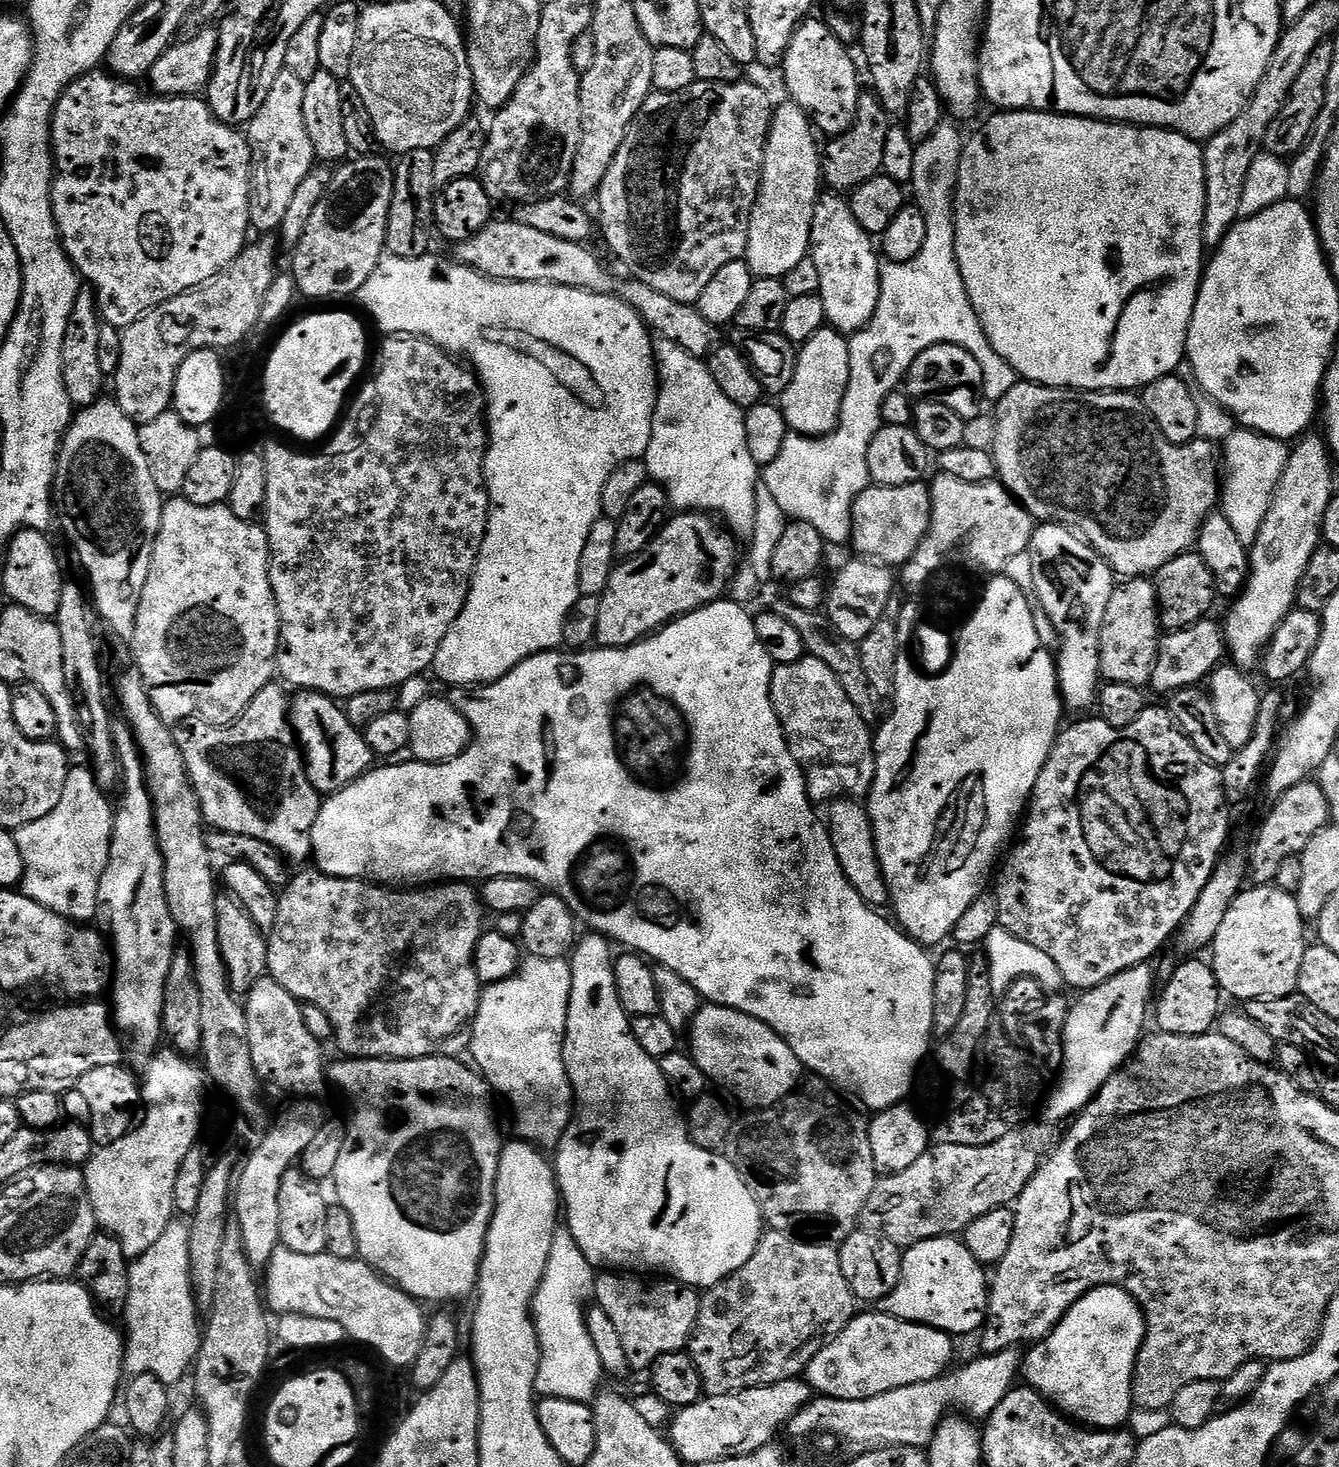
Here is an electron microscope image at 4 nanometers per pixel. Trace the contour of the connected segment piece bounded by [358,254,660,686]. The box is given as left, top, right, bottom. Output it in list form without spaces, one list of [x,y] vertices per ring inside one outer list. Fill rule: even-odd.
[[[385,254],[374,266],[374,274],[360,288],[358,301],[372,315],[372,320],[384,334],[403,334],[406,336],[422,336],[438,347],[463,358],[475,372],[480,385],[484,387],[486,415],[488,417],[488,453],[484,459],[484,481],[488,487],[488,533],[480,547],[480,557],[472,575],[472,585],[466,598],[466,606],[462,606],[462,614],[450,626],[446,638],[442,638],[442,646],[436,655],[434,665],[435,679],[447,686],[493,684],[510,670],[514,670],[523,660],[536,656],[539,652],[550,652],[564,644],[564,623],[566,614],[581,596],[578,586],[578,562],[582,562],[582,546],[586,546],[586,538],[590,534],[590,526],[601,519],[600,499],[602,486],[606,486],[606,478],[614,474],[614,470],[622,462],[638,460],[644,457],[650,446],[652,423],[656,399],[660,393],[660,385],[656,375],[656,355],[652,349],[653,333],[641,316],[626,302],[617,296],[607,296],[601,292],[587,292],[581,288],[567,288],[561,284],[535,284],[521,280],[491,280],[482,276],[466,264],[455,259],[443,260],[440,256],[429,254],[418,258],[398,258]]]

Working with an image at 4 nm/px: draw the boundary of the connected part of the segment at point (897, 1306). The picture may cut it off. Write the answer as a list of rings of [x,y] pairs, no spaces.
[[[939,1236],[911,1244],[903,1253],[902,1273],[899,1275],[898,1284],[886,1298],[877,1301],[876,1310],[899,1320],[914,1321],[915,1324],[942,1329],[951,1336],[977,1333],[987,1319],[990,1282],[985,1267],[970,1254],[964,1242],[957,1237]]]

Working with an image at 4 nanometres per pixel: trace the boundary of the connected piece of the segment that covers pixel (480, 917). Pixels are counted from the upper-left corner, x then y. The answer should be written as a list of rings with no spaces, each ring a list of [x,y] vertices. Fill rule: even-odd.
[[[319,870],[300,872],[289,879],[279,893],[278,919],[271,932],[267,933],[268,975],[286,986],[301,1005],[316,1006],[326,1014],[333,1026],[334,1044],[341,1048],[343,1055],[357,1060],[417,1060],[427,1056],[451,1056],[460,1058],[471,1049],[472,1027],[478,1014],[482,985],[478,970],[474,966],[474,954],[480,937],[486,931],[484,916],[486,909],[480,893],[468,882],[440,882],[435,886],[420,886],[415,890],[397,890],[392,886],[381,886],[367,880],[338,878]]]

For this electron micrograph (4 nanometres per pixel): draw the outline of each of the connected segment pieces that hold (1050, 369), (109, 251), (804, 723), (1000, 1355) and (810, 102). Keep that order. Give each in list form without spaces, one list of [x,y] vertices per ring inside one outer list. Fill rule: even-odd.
[[[1000,110],[995,114],[997,116],[990,117],[973,136],[967,137],[956,183],[956,257],[966,294],[986,338],[990,338],[990,346],[1010,362],[1017,377],[1051,388],[1074,388],[1077,392],[1143,390],[1158,378],[1173,375],[1176,367],[1186,360],[1184,347],[1188,341],[1190,318],[1206,267],[1203,147],[1181,132],[1098,120],[1091,116],[1066,116],[1051,110]]]
[[[107,70],[87,72],[65,90],[52,115],[52,209],[60,231],[60,240],[76,271],[94,289],[101,321],[121,330],[138,322],[138,318],[142,318],[145,312],[158,307],[162,302],[180,296],[183,292],[191,292],[193,288],[201,288],[226,266],[230,266],[230,262],[238,258],[238,254],[250,240],[248,211],[252,189],[252,151],[247,135],[233,125],[221,122],[212,113],[207,99],[199,95],[143,96],[136,88],[139,87],[135,83],[121,80]]]
[[[804,655],[798,662],[778,664],[772,670],[772,705],[784,731],[790,754],[798,762],[808,782],[808,796],[814,802],[831,802],[841,798],[864,798],[872,788],[874,770],[876,769],[876,749],[874,732],[868,723],[858,714],[854,702],[846,698],[842,682],[818,658]]]
[[[1007,1348],[1001,1352],[980,1354],[977,1360],[970,1361],[965,1368],[960,1368],[957,1372],[949,1371],[937,1380],[902,1386],[874,1398],[835,1400],[829,1396],[817,1395],[790,1417],[786,1432],[792,1436],[809,1438],[832,1433],[837,1441],[864,1444],[860,1446],[927,1449],[928,1443],[934,1438],[936,1427],[949,1415],[950,1409],[959,1409],[969,1418],[987,1418],[994,1406],[998,1406],[998,1402],[1012,1391],[1021,1372],[1021,1353],[1016,1348]],[[948,1404],[952,1408],[948,1408]]]
[[[809,18],[796,27],[794,38],[784,55],[782,73],[791,103],[797,104],[825,137],[846,134],[856,117],[862,95],[860,76],[849,49],[823,19]]]

